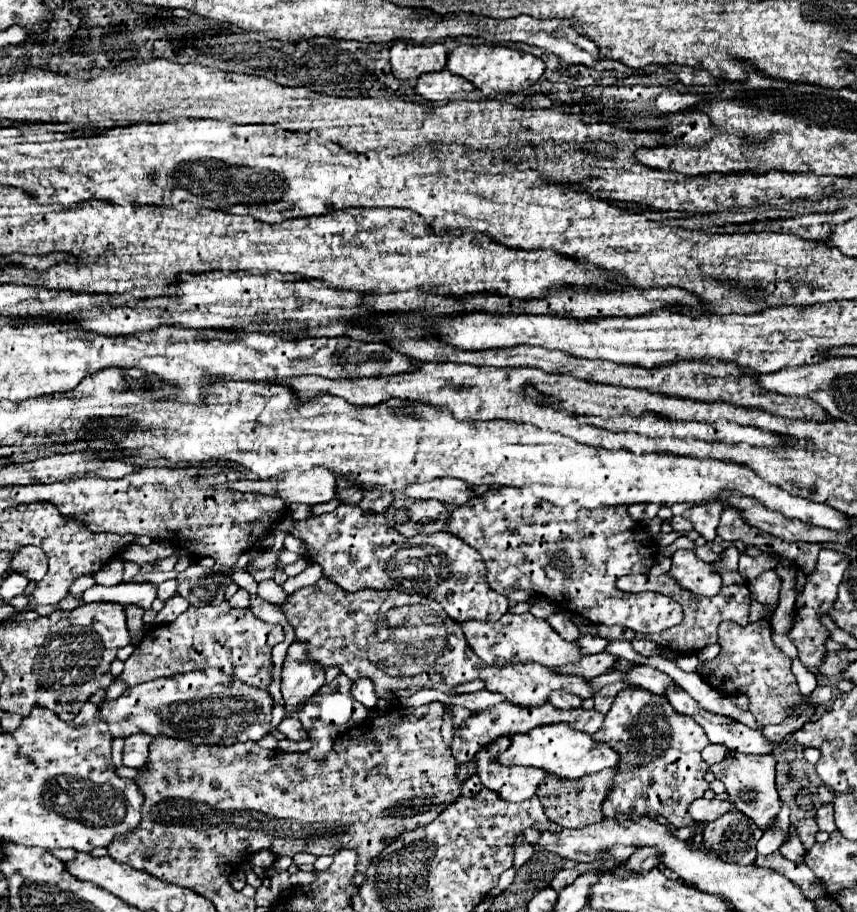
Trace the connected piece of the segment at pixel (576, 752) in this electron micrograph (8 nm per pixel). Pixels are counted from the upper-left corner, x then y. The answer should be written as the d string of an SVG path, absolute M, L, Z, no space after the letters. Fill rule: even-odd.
M549 724L533 728L531 732L513 736L513 744L499 754L501 764L521 764L543 768L553 776L561 778L581 778L585 774L599 772L603 768L615 768L619 764L619 754L603 742L595 742L591 734L579 732L569 724Z

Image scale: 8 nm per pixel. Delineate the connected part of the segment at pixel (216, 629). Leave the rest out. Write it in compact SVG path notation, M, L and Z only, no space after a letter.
M221 602L219 606L203 606L195 608L189 606L187 612L183 612L177 620L171 624L155 624L151 626L135 652L125 660L125 668L119 676L115 676L115 682L125 682L127 686L137 686L141 682L149 682L161 676L175 676L191 670L203 670L203 668L219 668L227 672L229 676L237 676L247 682L253 688L263 688L267 690L273 678L273 660L271 660L271 650L275 644L285 640L285 632L279 624L269 624L259 620L249 608L231 608L227 602Z

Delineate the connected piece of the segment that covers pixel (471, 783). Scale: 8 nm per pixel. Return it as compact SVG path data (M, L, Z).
M469 776L465 782L463 782L463 796L473 796L477 794L479 790L483 788L483 784L479 784L479 776Z

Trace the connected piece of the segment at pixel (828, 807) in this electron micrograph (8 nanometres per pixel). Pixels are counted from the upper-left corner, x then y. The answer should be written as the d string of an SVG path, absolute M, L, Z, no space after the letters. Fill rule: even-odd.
M825 804L817 810L817 826L821 832L833 832L835 830L835 822L833 822L833 804Z

